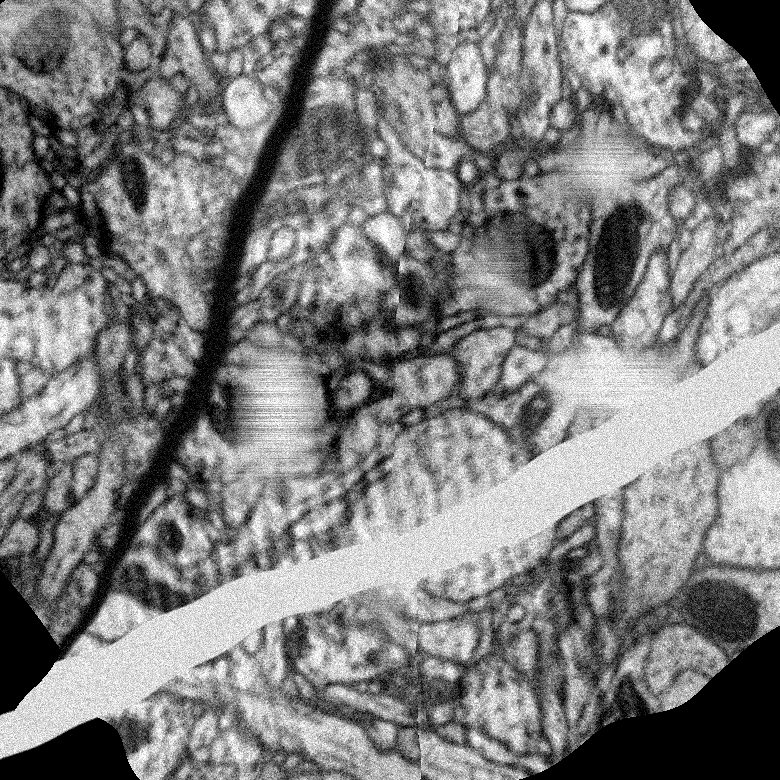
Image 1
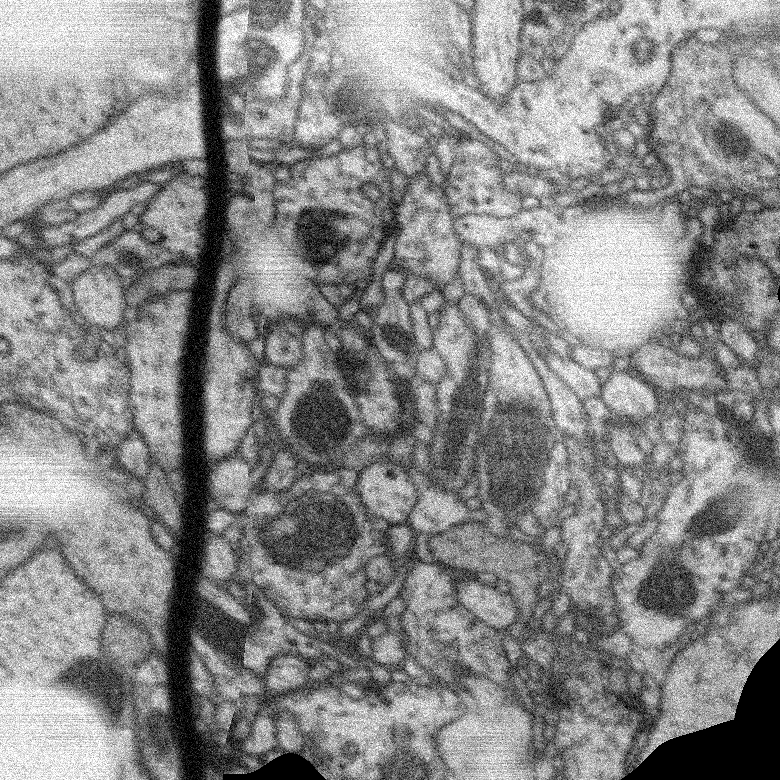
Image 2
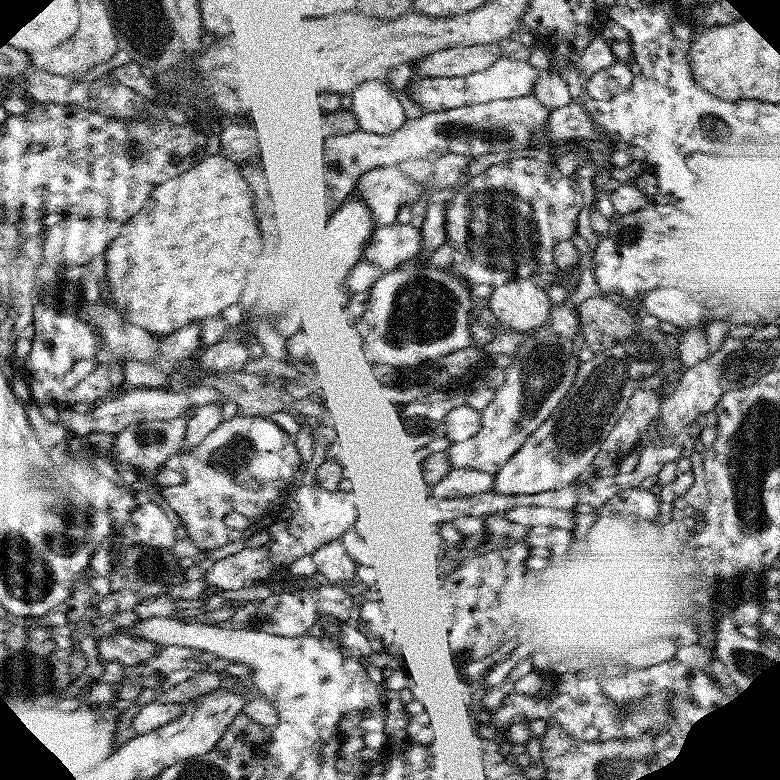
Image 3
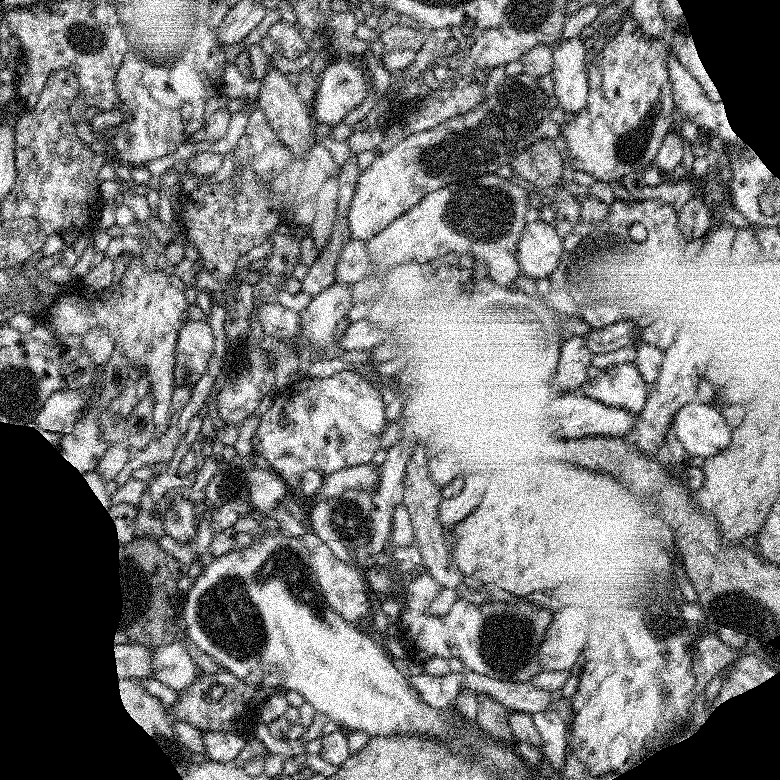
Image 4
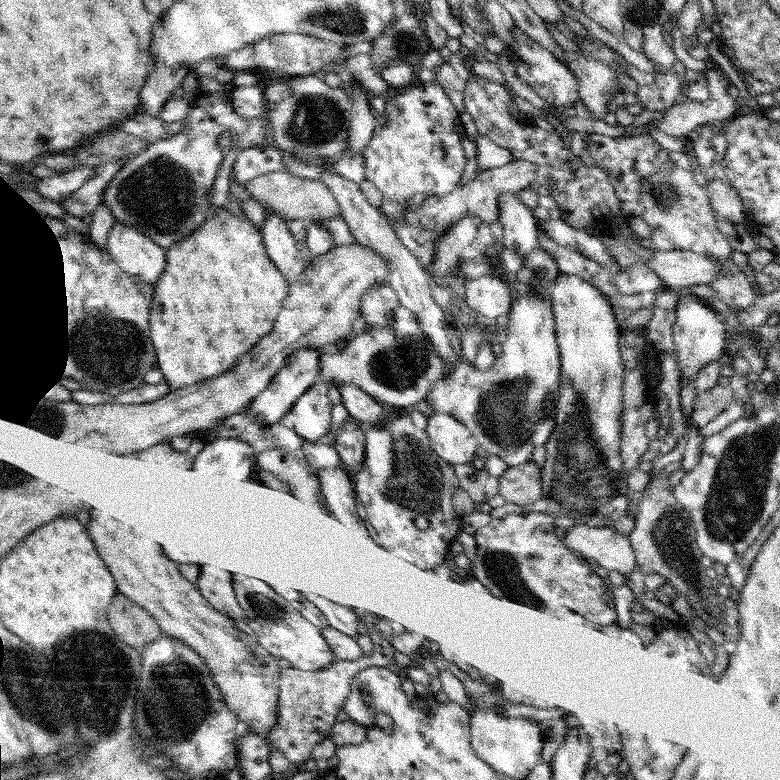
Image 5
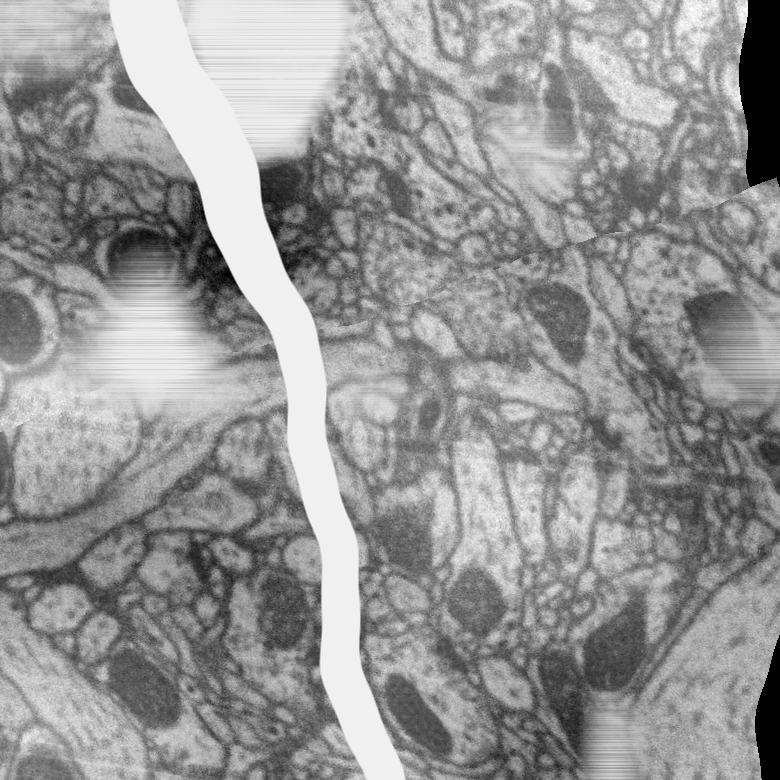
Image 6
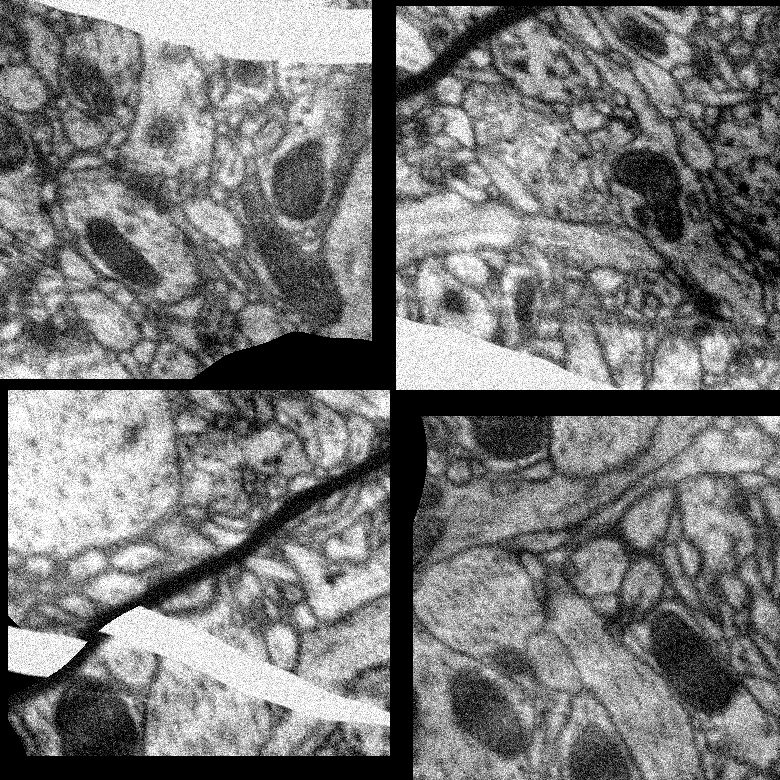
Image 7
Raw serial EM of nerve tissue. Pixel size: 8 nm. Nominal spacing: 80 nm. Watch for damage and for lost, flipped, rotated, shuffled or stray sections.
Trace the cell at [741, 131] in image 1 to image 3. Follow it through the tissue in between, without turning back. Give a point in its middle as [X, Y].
[667, 104]

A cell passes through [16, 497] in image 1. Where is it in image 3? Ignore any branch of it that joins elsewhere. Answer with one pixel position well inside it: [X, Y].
[185, 692]

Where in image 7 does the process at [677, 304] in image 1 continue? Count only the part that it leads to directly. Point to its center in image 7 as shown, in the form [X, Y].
[644, 586]

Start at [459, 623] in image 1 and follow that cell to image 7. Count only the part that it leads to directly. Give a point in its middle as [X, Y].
[132, 657]

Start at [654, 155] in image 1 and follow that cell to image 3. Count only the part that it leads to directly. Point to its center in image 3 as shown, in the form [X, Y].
[565, 124]

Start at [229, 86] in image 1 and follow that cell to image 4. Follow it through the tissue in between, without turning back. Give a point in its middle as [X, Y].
[340, 89]

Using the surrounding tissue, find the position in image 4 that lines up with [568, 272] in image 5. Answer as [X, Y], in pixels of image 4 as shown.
[352, 233]

